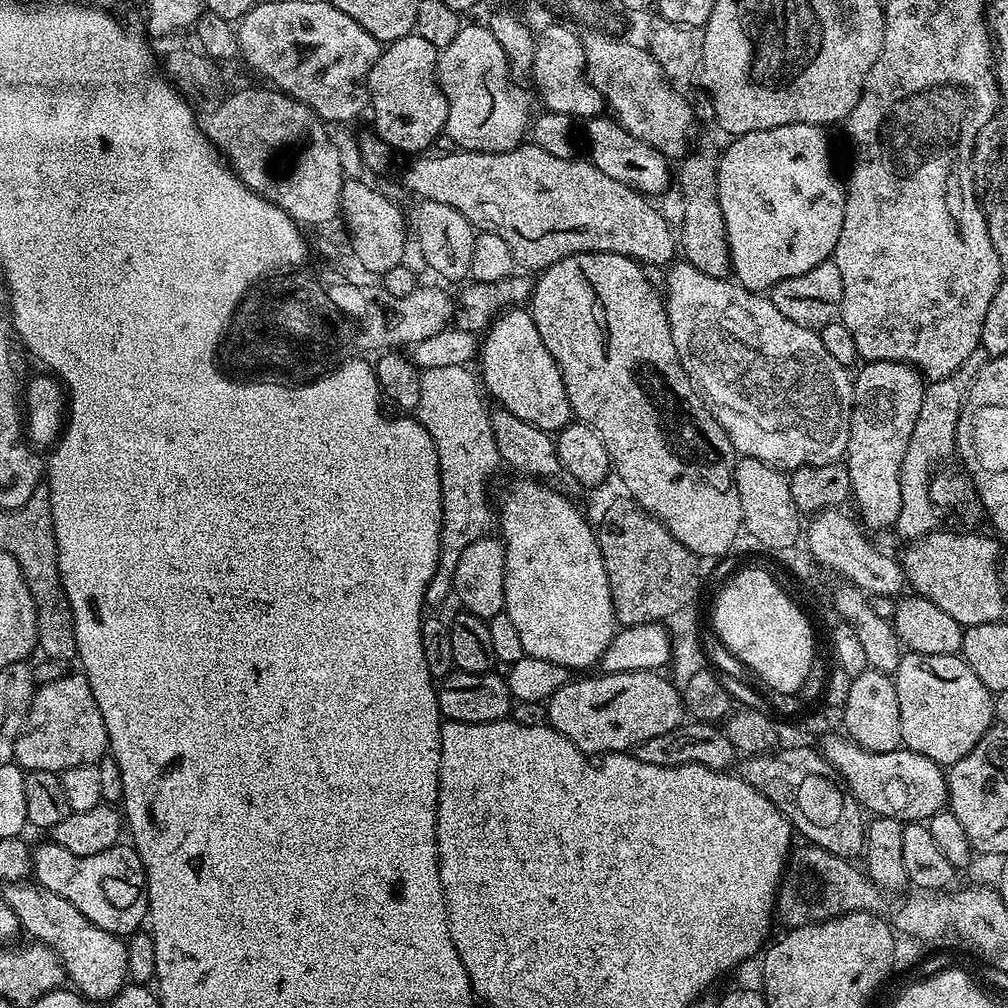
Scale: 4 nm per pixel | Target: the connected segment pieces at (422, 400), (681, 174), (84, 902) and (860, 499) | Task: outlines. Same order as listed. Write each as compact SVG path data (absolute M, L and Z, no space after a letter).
M458 366L423 369L414 413L426 434L430 434L434 450L438 450L440 471L440 557L434 578L430 578L424 591L424 603L432 610L440 610L436 608L453 599L454 566L458 566L462 550L470 542L481 540L489 531L488 523L494 520L494 504L488 501L488 479L495 474L496 467L501 467L502 461L494 442L489 405L484 405L485 397L477 377L468 371L467 367Z
M693 147L688 155L679 161L674 172L674 180L680 183L680 200L684 203L684 209L680 212L680 228L678 224L678 248L683 259L694 265L702 274L707 276L727 277L732 272L732 259L730 258L730 246L726 234L726 218L722 218L722 206L718 202L718 178L716 171L720 165L720 157L717 149Z
M51 842L35 845L32 848L32 876L35 883L46 886L46 890L54 890L54 894L62 894L66 902L70 902L77 910L82 910L94 926L112 932L121 938L128 938L145 923L148 914L148 880L144 877L144 867L140 855L131 843L121 842L113 848L102 850L98 854L70 854L66 846L58 846Z
M869 360L860 373L855 373L852 385L852 413L850 414L850 442L846 463L850 482L851 499L856 500L860 511L858 520L865 529L888 528L895 525L903 506L900 471L914 422L922 414L922 398L926 381L917 368L902 362Z

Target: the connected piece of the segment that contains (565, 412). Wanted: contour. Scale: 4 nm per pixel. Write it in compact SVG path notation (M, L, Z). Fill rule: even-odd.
M513 306L488 325L478 348L479 364L478 376L483 391L489 397L492 395L499 407L522 418L522 422L530 422L530 426L541 428L549 434L558 433L573 423L570 398L566 398L562 374L554 358L550 358L550 350L542 346L542 338L538 335L538 326L534 326L531 311Z

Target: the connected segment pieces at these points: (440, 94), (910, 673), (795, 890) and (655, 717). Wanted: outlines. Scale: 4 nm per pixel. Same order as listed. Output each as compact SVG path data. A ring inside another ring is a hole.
M413 34L391 41L381 51L378 62L374 62L374 70L368 75L368 90L370 116L372 112L376 123L374 131L397 153L423 153L445 131L448 99L438 79L438 49L430 46L426 38Z
M908 652L901 655L900 665L894 674L896 689L898 690L898 710L902 718L902 744L909 752L917 752L941 766L951 766L958 763L974 746L978 746L980 739L993 727L992 715L993 693L970 670L970 666L959 655L943 656L942 654L918 654Z
M797 847L789 855L788 862L784 865L784 874L780 877L780 887L776 889L774 916L779 923L780 920L784 923L785 929L817 924L847 912L875 913L879 909L876 907L886 900L885 893L874 886L867 871L854 868L852 860L830 854L824 848L803 847Z
M659 671L606 672L585 680L569 679L546 702L546 720L561 732L579 752L593 754L627 753L646 738L658 738L666 730L685 723L686 711L681 689L675 688Z

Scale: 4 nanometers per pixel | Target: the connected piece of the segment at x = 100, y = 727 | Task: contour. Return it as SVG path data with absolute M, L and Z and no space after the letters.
M65 674L56 681L46 682L37 687L36 693L32 696L28 721L24 723L24 729L16 743L15 763L30 772L46 770L59 774L74 766L96 764L100 757L107 752L106 722L102 722L102 710L98 710L98 702L94 702L90 682L83 674L76 674L76 676Z

